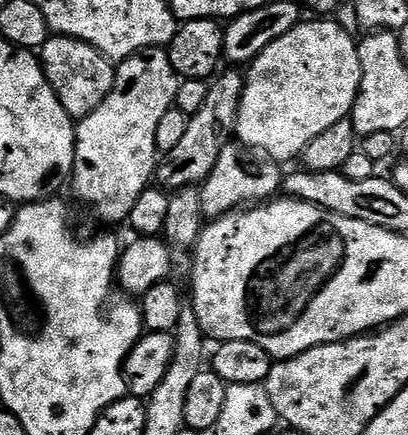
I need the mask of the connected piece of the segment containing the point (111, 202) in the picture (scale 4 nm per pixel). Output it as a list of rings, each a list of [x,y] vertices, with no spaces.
[[[150,47],[139,51],[118,64],[109,97],[105,97],[105,101],[101,101],[101,105],[97,105],[89,117],[78,120],[75,129],[75,168],[71,171],[69,187],[75,190],[76,197],[101,222],[122,224],[129,213],[133,213],[137,197],[152,186],[157,171],[157,156],[160,154],[157,149],[157,125],[165,113],[173,110],[180,82],[164,48]]]

